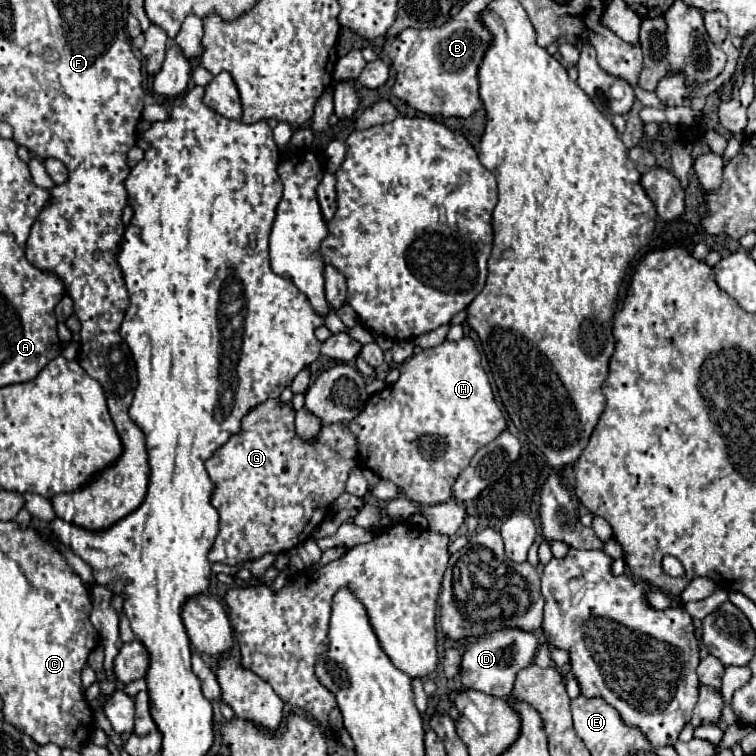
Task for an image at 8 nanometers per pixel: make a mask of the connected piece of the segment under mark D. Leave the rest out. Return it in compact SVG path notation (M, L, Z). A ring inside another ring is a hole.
M504 630L504 634L492 634L492 638L468 638L468 648L462 656L462 684L496 698L508 698L512 694L516 670L532 664L538 638L522 630Z

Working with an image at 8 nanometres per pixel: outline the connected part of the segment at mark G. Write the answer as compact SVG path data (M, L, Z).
M278 400L264 402L244 416L242 430L234 434L216 454L206 462L206 472L214 482L212 506L220 514L220 532L208 554L210 562L240 564L258 560L264 554L290 552L302 544L314 528L320 526L332 502L346 490L346 478L356 468L356 438L348 434L346 422L322 426L316 442L302 442L294 432L294 410L290 404L280 406Z

